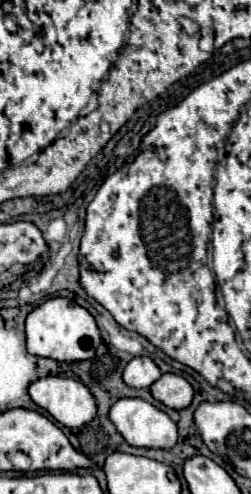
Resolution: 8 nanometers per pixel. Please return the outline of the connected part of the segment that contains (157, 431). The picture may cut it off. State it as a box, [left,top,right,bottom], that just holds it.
[110,398,178,448]

